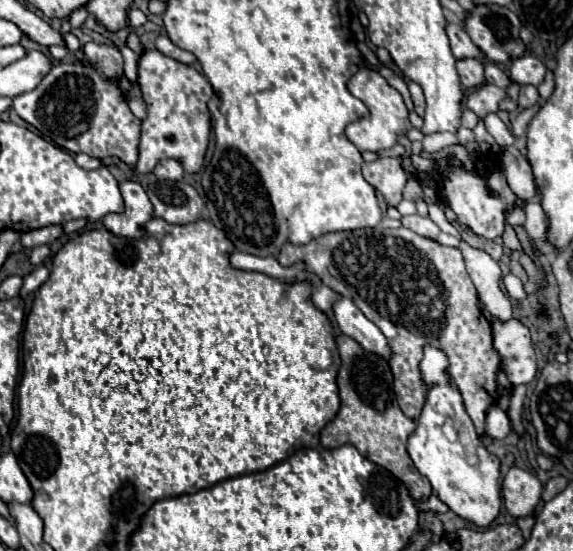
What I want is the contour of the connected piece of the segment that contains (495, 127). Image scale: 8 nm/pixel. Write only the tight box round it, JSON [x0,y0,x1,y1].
[483,114,515,146]

